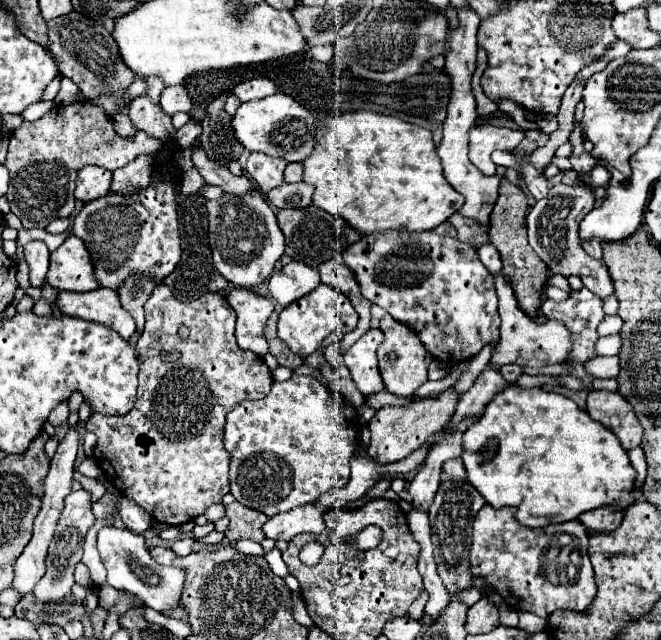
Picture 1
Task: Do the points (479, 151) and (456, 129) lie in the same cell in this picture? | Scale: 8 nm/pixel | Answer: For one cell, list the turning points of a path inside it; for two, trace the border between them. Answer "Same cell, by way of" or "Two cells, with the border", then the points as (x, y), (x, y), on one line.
Two cells, with the border (479, 122), (474, 127), (471, 127), (469, 131), (469, 161), (484, 176), (494, 175), (497, 171), (497, 166)

